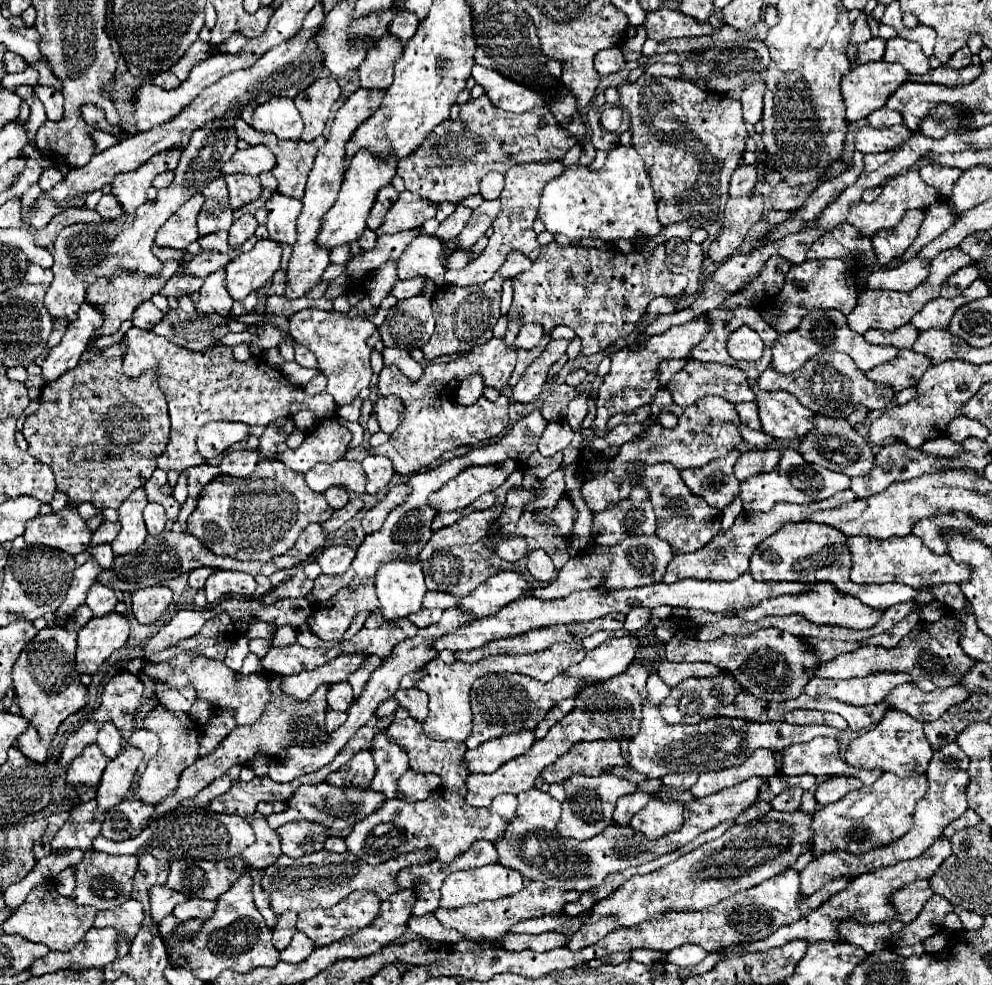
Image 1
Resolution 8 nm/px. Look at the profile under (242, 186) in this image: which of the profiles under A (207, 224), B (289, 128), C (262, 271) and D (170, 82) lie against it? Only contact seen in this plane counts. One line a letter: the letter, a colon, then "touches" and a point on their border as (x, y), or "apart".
A: touches (228, 192)
B: apart
C: apart
D: apart

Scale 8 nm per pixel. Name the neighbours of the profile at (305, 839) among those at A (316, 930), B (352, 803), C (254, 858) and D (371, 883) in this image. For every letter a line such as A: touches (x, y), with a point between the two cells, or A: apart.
A: apart
B: touches (305, 820)
C: touches (280, 841)
D: touches (303, 855)

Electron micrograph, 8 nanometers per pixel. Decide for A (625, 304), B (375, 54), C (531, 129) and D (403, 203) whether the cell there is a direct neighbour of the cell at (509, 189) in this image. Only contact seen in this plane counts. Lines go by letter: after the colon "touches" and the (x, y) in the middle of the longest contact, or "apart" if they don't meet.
A: touches (538, 254)
B: apart
C: touches (532, 162)
D: apart

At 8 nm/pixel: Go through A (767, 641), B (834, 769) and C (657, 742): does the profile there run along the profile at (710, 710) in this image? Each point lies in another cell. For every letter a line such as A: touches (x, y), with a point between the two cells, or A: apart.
A: touches (733, 677)
B: apart
C: touches (679, 723)

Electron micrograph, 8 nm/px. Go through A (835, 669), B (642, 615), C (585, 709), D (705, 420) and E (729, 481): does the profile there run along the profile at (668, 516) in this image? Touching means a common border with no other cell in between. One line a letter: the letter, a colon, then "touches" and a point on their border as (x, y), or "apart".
A: apart
B: apart
C: apart
D: touches (661, 462)
E: touches (697, 494)

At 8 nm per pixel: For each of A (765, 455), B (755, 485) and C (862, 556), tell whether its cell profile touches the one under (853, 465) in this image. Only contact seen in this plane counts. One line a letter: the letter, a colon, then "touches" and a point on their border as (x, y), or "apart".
A: apart
B: touches (822, 466)
C: apart

